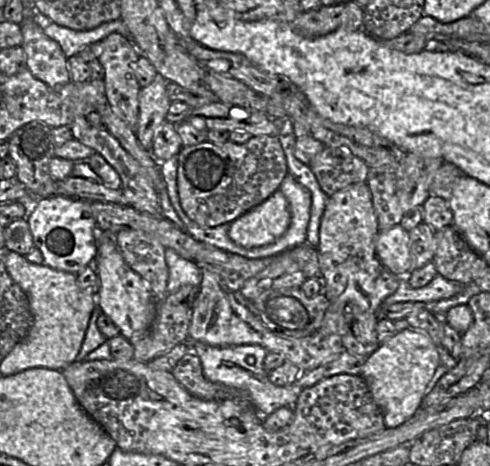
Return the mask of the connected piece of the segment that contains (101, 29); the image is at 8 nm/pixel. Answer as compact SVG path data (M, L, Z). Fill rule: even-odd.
M34 11L33 20L48 37L60 45L67 58L79 54L89 44L102 41L113 32L123 33L125 30L121 19L103 23L86 31L60 26L38 11Z

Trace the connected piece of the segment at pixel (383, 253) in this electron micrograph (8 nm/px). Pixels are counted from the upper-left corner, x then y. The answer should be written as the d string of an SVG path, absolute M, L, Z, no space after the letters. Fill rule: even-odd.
M401 224L379 232L375 250L382 264L393 274L405 277L410 273L412 265L410 235Z

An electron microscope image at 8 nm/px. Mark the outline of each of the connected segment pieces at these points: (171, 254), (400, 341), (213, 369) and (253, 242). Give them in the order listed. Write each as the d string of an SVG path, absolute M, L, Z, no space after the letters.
M170 247L165 249L165 259L169 269L168 293L176 293L186 284L200 287L203 279L203 271L199 265L183 258Z
M413 328L399 332L366 358L361 376L381 409L387 428L399 427L415 415L441 365L441 355L430 337Z
M189 340L189 343L191 350L201 359L206 378L247 392L252 404L263 417L283 406L290 407L294 412L303 389L297 384L277 386L269 380L269 372L264 368L264 360L269 351L263 346L258 344L211 346L196 340Z
M277 190L268 199L231 223L229 237L244 248L262 247L276 242L289 228L288 200Z

